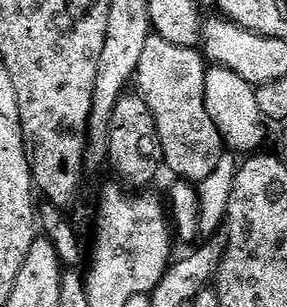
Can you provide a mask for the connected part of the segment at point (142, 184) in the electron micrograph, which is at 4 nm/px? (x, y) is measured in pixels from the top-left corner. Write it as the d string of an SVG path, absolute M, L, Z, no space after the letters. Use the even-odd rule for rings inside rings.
M126 92L122 94L119 104L115 104L115 112L109 121L111 140L109 141L108 169L113 169L120 181L126 187L141 192L157 178L157 173L163 170L163 155L161 153L161 141L155 124L155 116L151 108L147 108L145 99Z

